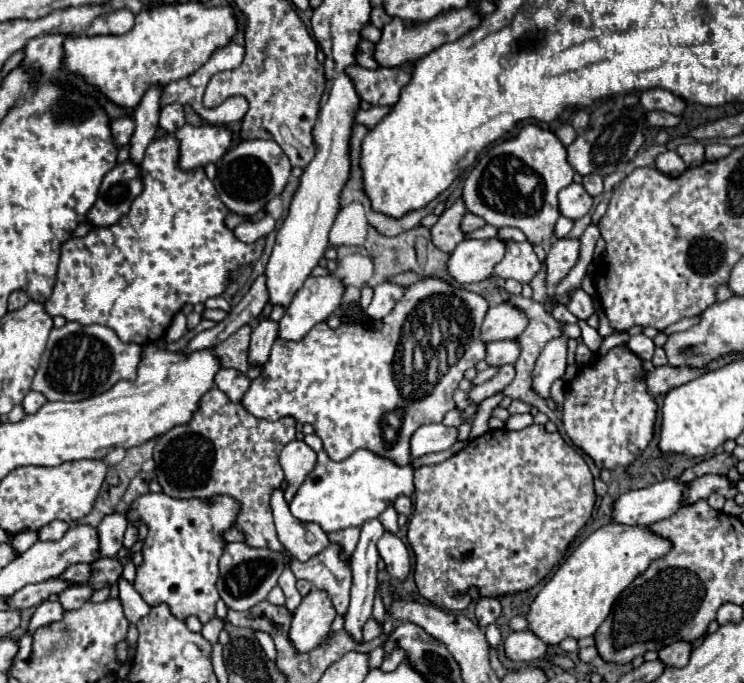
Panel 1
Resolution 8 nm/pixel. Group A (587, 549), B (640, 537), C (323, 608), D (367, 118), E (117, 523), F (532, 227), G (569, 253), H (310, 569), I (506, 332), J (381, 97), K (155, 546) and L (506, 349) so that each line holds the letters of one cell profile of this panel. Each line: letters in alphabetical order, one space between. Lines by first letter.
A B
C
D
E
F
G
H
I
J
K
L

